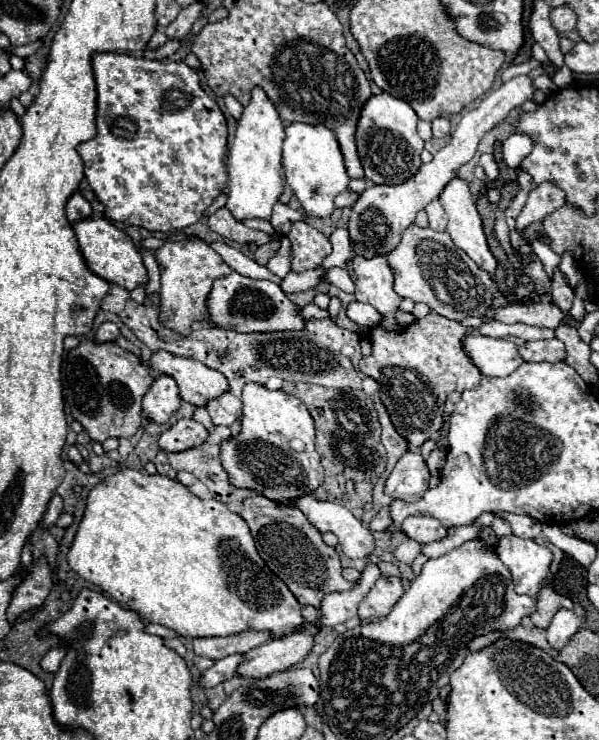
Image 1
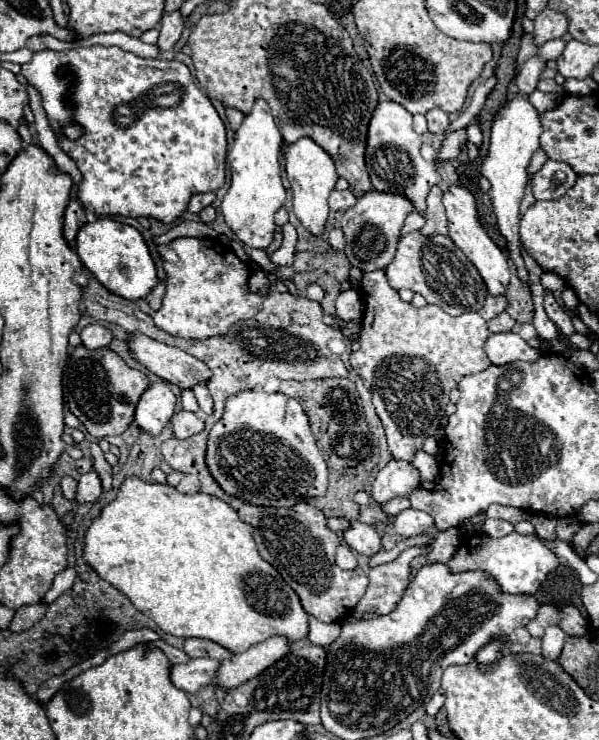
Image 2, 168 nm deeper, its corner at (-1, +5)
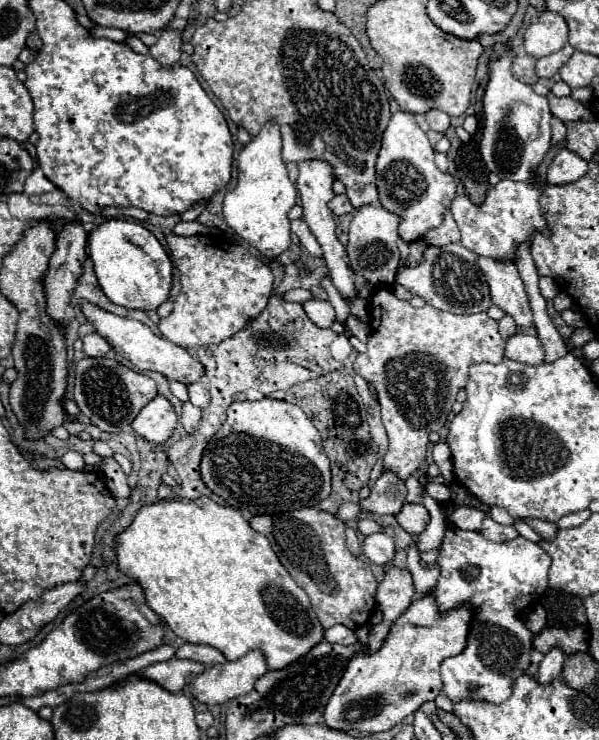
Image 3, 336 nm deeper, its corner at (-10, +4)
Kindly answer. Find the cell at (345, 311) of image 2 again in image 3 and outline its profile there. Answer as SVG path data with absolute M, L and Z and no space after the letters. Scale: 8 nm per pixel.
M311 299L307 303L303 303L305 313L309 315L309 319L313 323L317 323L319 327L331 327L333 319L335 319L335 311L331 307L331 303L327 301L319 301L319 299Z

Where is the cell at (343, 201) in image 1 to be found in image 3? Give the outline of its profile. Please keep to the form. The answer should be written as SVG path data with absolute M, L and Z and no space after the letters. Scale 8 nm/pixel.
M335 195L335 197L329 201L329 209L331 209L335 215L347 215L347 213L355 211L355 207L353 207L351 201L347 199L347 195Z

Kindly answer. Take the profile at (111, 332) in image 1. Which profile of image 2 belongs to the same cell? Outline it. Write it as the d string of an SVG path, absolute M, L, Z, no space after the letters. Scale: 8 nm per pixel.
M90 324L80 332L80 338L82 338L82 346L86 346L88 350L98 350L110 344L112 332L100 324Z

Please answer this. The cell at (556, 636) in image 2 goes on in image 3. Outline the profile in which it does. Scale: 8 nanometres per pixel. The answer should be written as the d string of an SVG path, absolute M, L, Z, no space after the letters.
M551 647L551 651L541 661L537 681L539 683L551 683L555 677L559 677L561 669L563 669L563 661L565 661L563 649L561 647Z

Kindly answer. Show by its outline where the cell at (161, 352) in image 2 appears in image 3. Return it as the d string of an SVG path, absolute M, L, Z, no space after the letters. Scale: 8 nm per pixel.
M81 301L81 309L85 313L85 317L93 323L95 331L99 335L103 335L117 353L121 353L127 361L131 361L137 369L141 371L159 371L163 373L167 379L171 381L179 381L179 383L185 383L185 385L191 385L191 383L197 383L203 375L205 375L205 367L189 355L187 349L155 335L147 325L143 325L141 321L135 321L135 319L127 319L127 317L119 317L119 315L113 315L113 313L107 313L87 301Z

